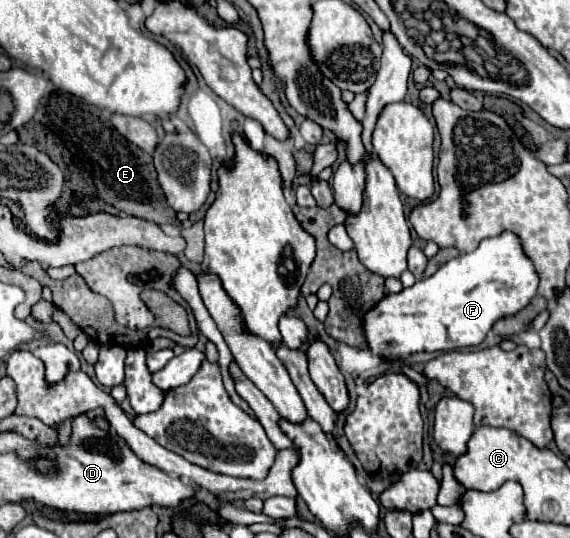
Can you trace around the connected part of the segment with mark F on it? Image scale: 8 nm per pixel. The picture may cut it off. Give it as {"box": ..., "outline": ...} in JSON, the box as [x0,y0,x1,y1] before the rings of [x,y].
{"box":[364,232,540,358],"outline":[[[502,232],[500,236],[488,238],[488,242],[482,242],[480,246],[482,248],[476,248],[474,252],[452,258],[434,276],[418,280],[412,288],[404,288],[400,294],[386,294],[386,298],[364,316],[364,332],[370,350],[388,358],[404,358],[414,352],[448,352],[478,346],[492,330],[494,322],[514,316],[522,308],[526,308],[538,294],[540,276],[530,256],[526,256],[518,236],[514,232]]]}

